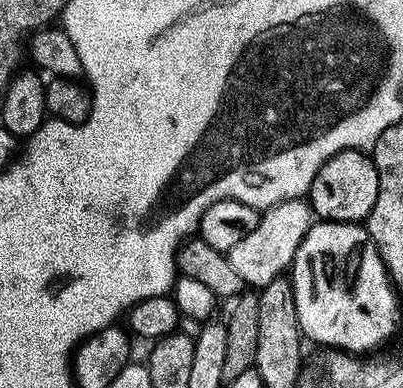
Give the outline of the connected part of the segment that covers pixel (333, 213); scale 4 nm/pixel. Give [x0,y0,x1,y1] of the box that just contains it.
[310,150,380,225]

